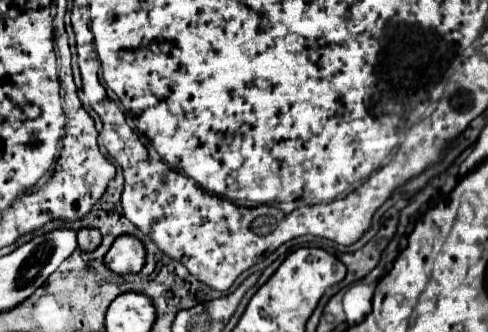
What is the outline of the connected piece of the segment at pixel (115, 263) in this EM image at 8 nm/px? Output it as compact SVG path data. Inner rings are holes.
M122 236L106 254L106 266L116 274L142 270L146 262L146 248L136 236Z

